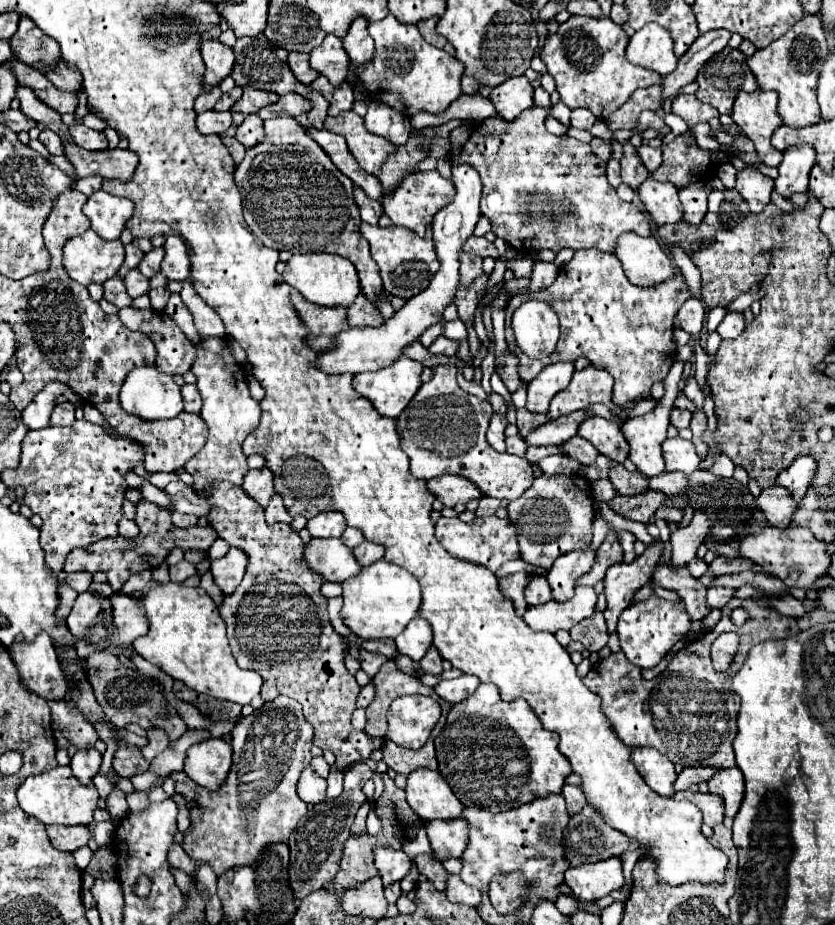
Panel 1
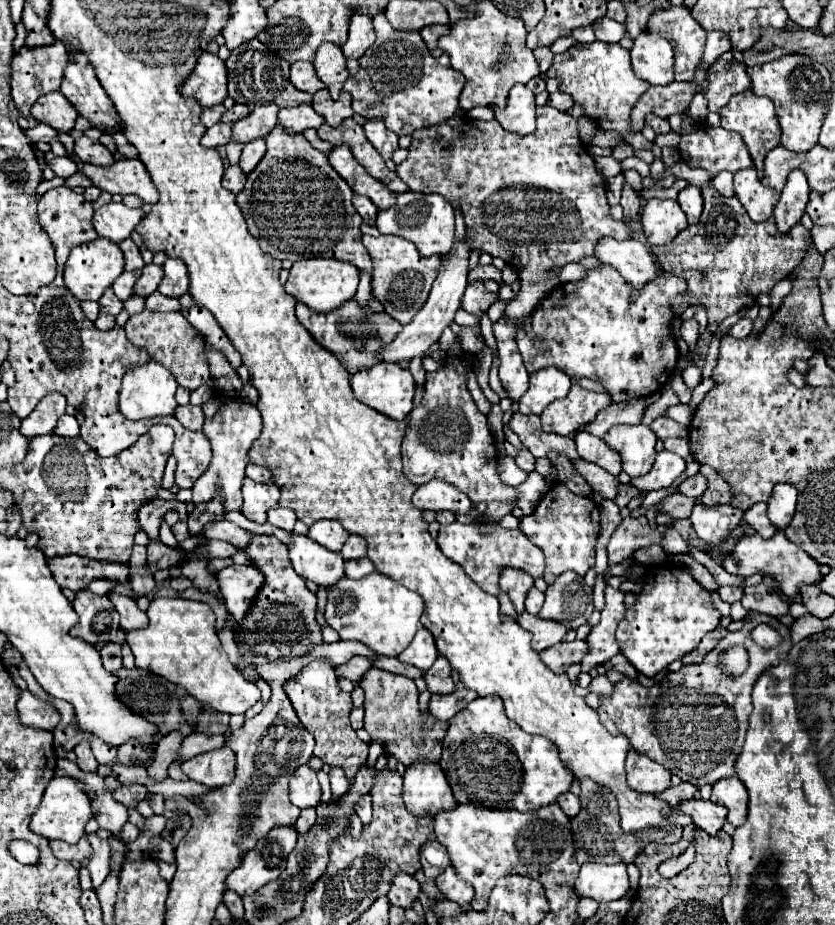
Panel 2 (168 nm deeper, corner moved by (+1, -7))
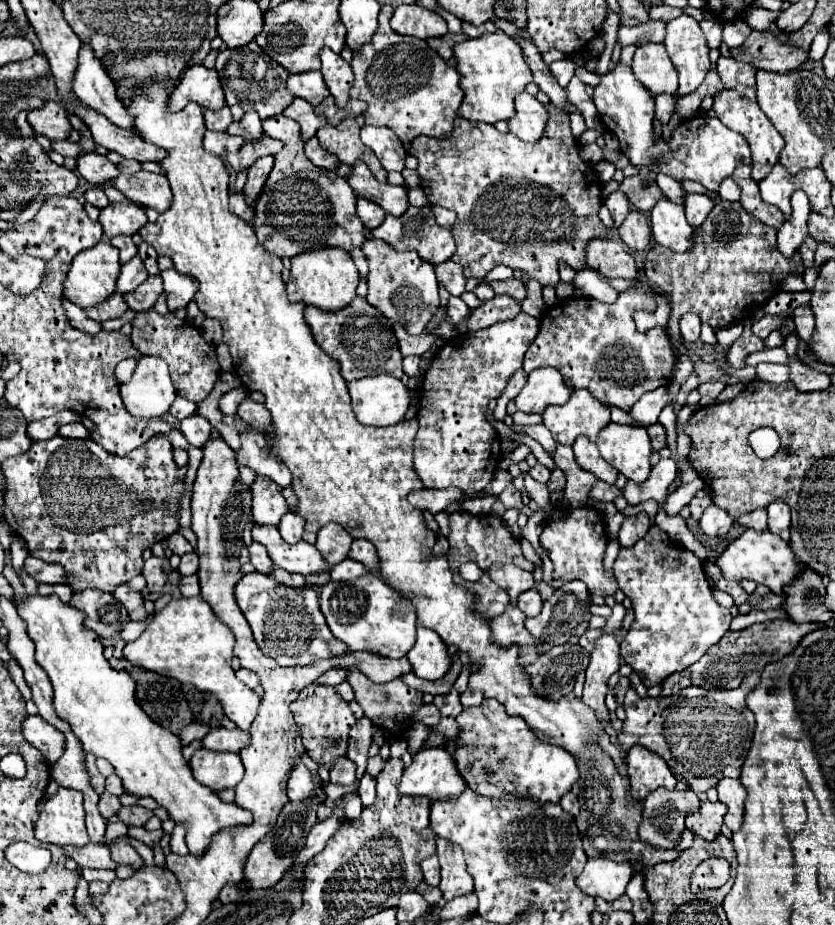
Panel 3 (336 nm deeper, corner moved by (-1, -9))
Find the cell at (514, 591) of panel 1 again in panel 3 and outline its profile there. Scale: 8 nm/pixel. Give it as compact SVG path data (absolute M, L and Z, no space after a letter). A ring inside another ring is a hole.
M492 564L488 568L488 576L492 582L496 582L500 588L504 588L510 596L510 604L518 602L518 596L530 588L534 588L532 572L526 572L514 564Z

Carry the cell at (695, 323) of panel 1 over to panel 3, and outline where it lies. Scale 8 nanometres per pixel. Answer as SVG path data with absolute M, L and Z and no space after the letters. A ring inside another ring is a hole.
M686 314L680 320L680 332L686 344L694 344L700 338L700 318L696 314Z

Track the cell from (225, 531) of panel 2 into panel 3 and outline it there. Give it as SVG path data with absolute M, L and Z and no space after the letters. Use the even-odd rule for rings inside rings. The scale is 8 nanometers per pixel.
M252 542L252 544L246 546L246 548L248 548L248 552L250 552L250 564L252 564L258 572L268 574L268 572L274 570L274 564L272 564L272 560L268 558L268 552L266 552L266 548L264 548L262 544Z

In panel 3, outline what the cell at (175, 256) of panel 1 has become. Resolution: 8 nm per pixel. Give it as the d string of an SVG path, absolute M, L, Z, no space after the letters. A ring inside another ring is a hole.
M164 270L160 276L164 280L164 294L168 296L170 312L184 308L194 298L198 290L198 282L192 276L180 274L176 270Z

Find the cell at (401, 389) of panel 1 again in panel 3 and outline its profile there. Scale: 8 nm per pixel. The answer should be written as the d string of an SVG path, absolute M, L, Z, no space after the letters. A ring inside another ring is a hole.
M378 374L348 382L356 418L366 426L392 426L404 420L410 406L410 392L402 380Z

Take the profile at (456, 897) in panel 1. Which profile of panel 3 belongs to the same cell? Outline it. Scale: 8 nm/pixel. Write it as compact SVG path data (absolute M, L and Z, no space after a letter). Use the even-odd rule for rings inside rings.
M442 838L436 840L436 846L438 846L436 854L440 858L440 868L442 868L442 880L438 888L442 890L444 900L452 900L456 896L470 894L474 890L474 880L466 872L462 850Z

